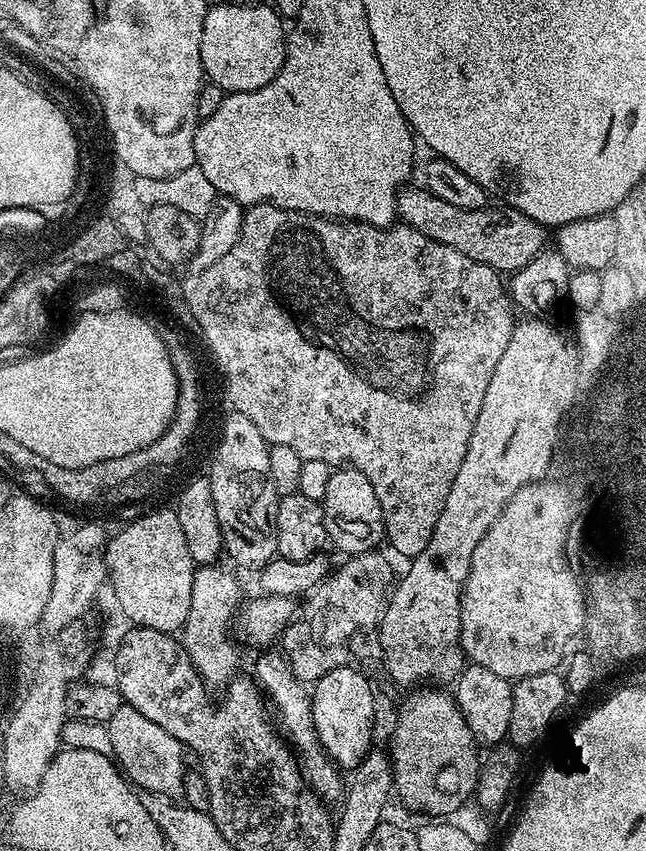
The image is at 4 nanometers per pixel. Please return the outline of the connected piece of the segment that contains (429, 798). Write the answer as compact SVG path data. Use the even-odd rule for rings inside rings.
M420 686L409 691L408 697L400 704L400 713L396 716L396 729L392 732L392 783L395 795L408 808L416 812L425 812L428 818L448 818L451 812L463 809L468 804L464 798L472 785L475 776L475 764L481 757L478 755L476 739L470 734L470 726L466 726L466 718L456 705L455 695L440 686Z

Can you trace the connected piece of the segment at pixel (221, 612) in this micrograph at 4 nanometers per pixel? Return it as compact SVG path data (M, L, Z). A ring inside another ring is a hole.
M201 565L196 569L191 584L190 613L181 629L180 641L192 665L209 687L227 685L237 671L238 648L234 642L232 625L241 600L235 578L220 569L219 565Z

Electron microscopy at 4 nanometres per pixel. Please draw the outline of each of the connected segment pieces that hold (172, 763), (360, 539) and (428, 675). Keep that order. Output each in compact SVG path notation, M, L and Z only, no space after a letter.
M121 704L106 721L111 755L124 772L125 777L139 789L164 796L176 797L183 791L185 749L172 734L162 726L155 725L150 718L143 717L133 707Z
M347 466L337 467L330 478L322 503L324 529L333 549L336 547L338 551L348 556L359 556L361 552L379 549L381 547L379 544L385 543L386 533L382 506L366 474Z
M390 596L381 613L377 634L389 676L405 688L429 682L451 683L465 667L460 642L461 604L436 604L436 608L428 604L424 608L423 602L398 602Z

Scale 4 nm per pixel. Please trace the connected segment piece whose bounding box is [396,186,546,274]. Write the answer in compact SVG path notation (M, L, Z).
M423 186L412 187L399 189L396 198L399 219L408 227L418 230L418 234L434 238L434 242L454 246L454 250L466 254L466 258L474 258L474 262L482 262L501 274L511 274L526 266L539 252L545 251L545 225L534 222L534 218L522 214L516 208L489 206L478 210L462 210L438 198Z

